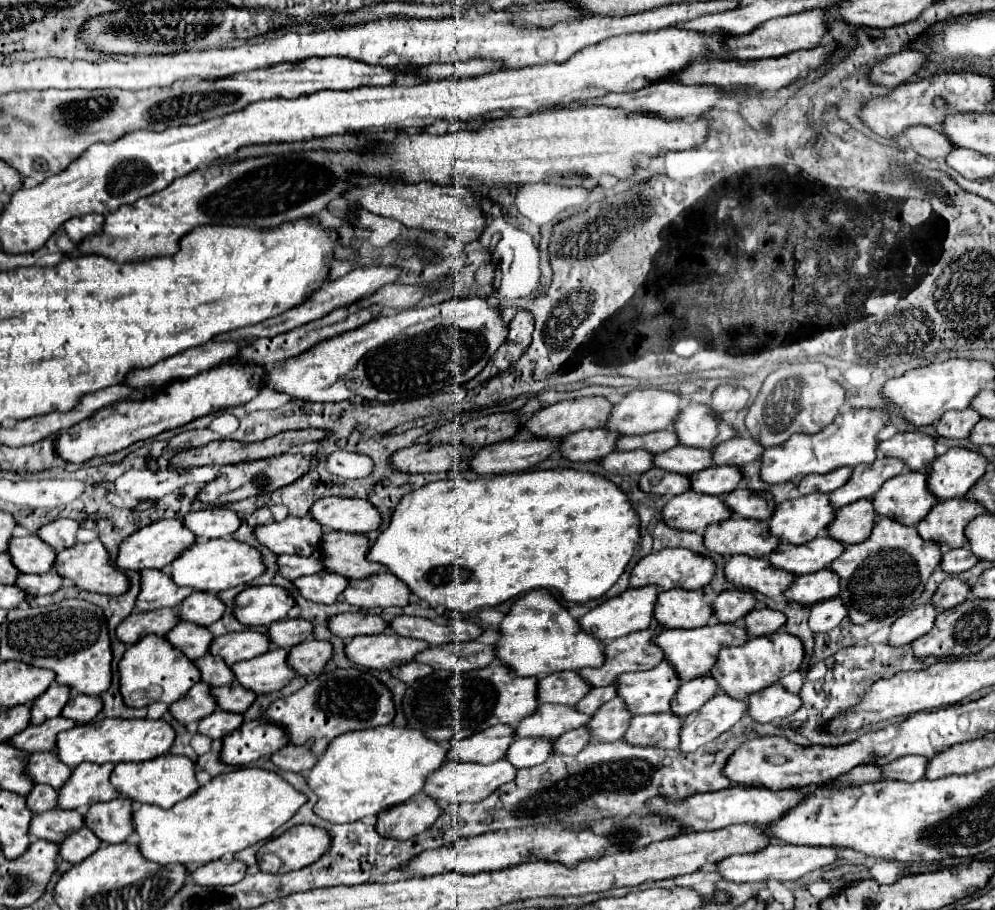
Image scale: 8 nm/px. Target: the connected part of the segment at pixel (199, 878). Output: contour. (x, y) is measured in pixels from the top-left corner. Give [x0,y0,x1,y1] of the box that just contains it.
[189,860,247,886]

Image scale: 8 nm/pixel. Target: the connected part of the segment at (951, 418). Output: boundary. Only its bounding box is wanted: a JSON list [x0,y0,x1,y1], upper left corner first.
[937,408,979,438]

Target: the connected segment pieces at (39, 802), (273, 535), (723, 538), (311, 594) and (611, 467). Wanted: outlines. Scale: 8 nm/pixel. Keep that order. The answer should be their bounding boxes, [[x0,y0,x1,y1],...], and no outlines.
[[27,784,57,814],[253,516,323,556],[703,516,779,558],[295,572,347,604],[599,450,653,476]]

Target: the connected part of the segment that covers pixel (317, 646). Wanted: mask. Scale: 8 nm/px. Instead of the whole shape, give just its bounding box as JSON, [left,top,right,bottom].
[287,640,333,676]

